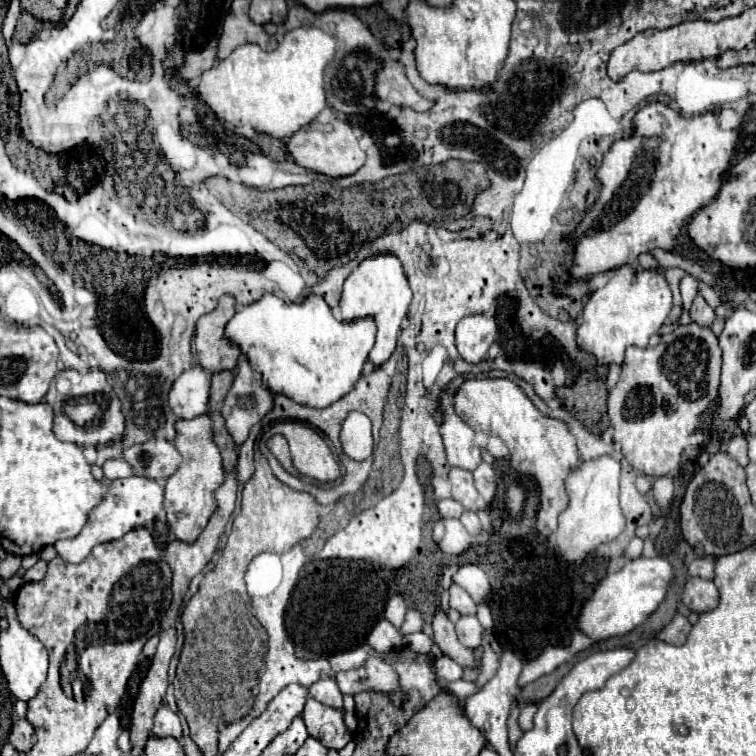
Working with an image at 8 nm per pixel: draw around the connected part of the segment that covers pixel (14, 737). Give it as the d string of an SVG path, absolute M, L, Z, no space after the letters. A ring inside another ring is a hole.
M19 718L13 728L11 728L11 734L9 734L9 742L19 750L19 752L29 752L31 746L33 746L33 736L35 736L35 730L33 726L29 724L27 718Z

